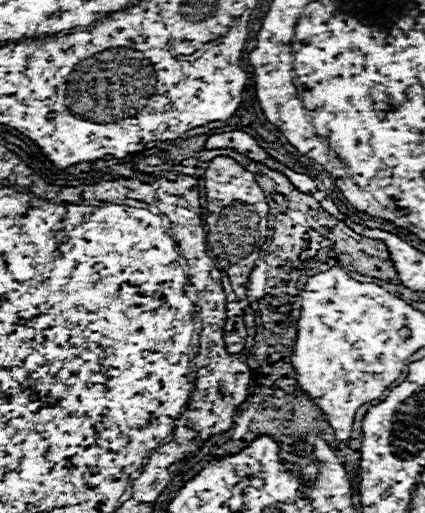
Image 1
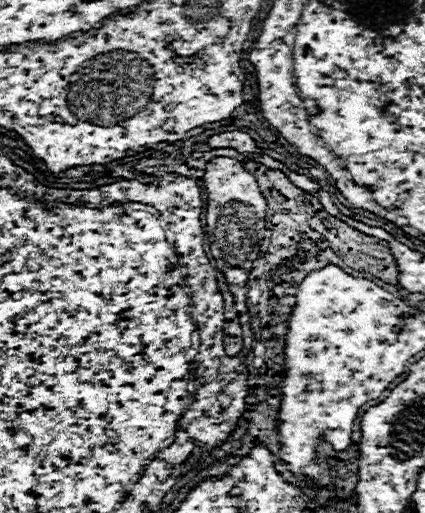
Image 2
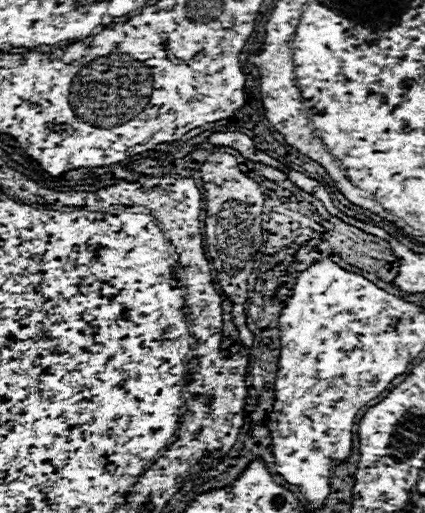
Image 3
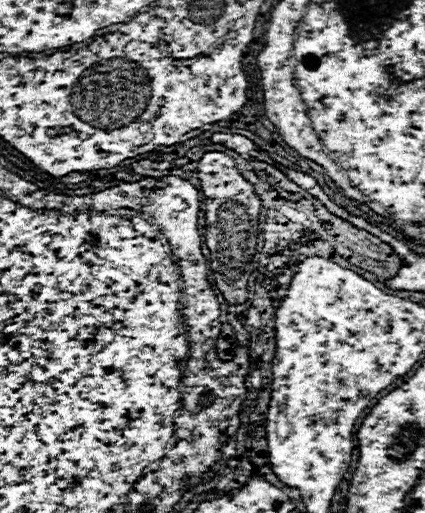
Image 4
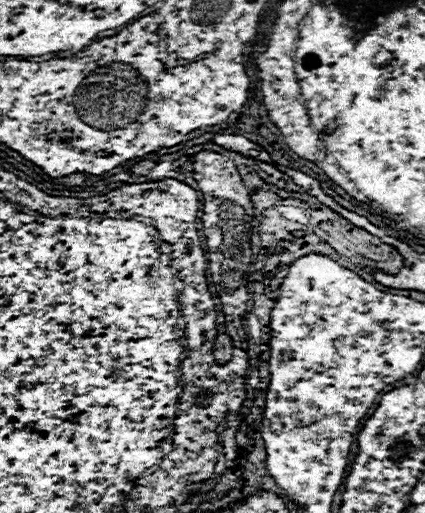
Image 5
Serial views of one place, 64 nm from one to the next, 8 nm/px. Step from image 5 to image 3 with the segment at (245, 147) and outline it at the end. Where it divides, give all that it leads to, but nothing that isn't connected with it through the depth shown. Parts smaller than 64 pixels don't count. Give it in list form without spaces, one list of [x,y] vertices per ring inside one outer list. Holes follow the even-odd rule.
[[[216,132],[208,138],[208,142],[214,146],[230,146],[254,162],[254,142],[242,132]]]

